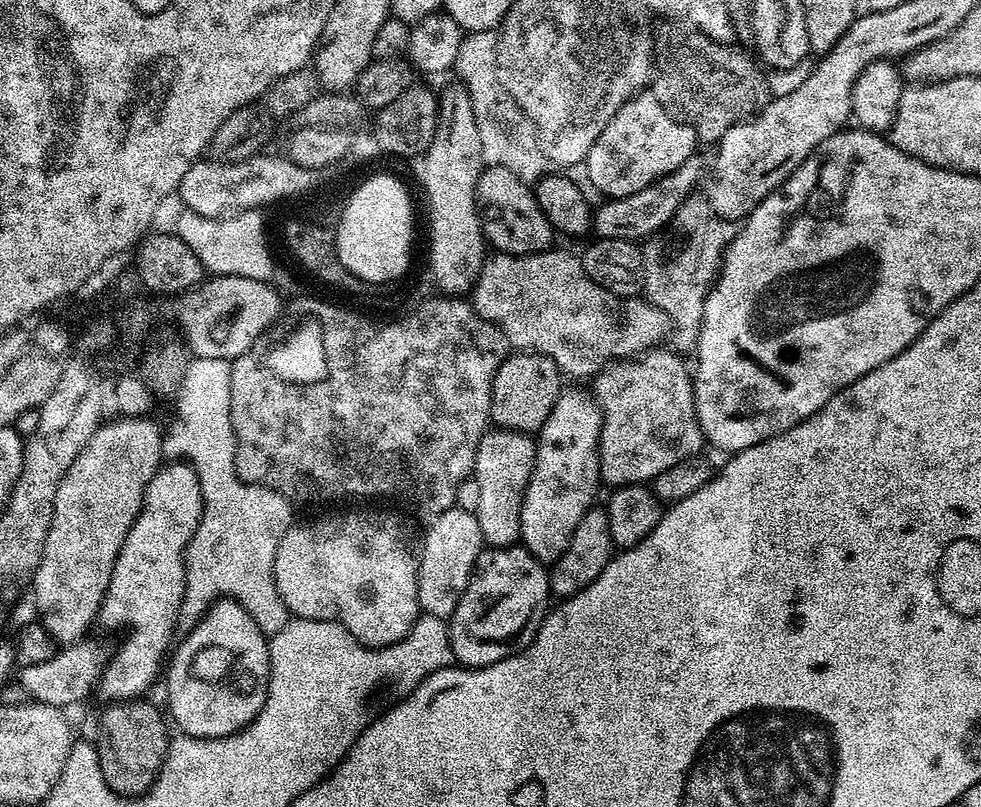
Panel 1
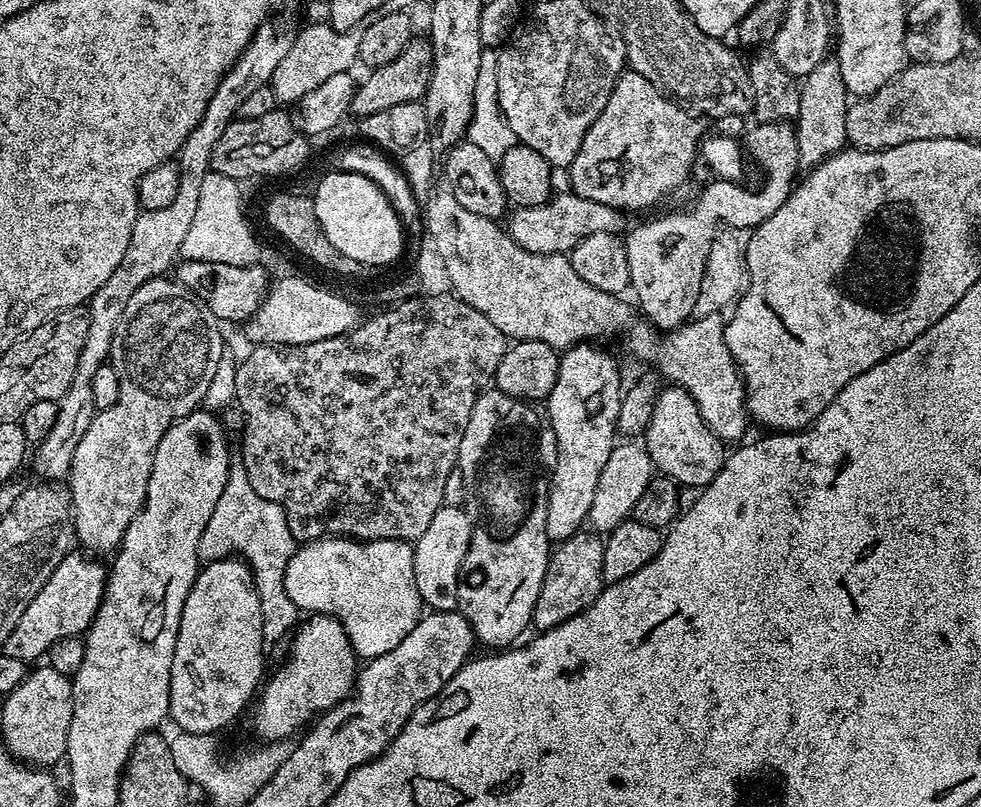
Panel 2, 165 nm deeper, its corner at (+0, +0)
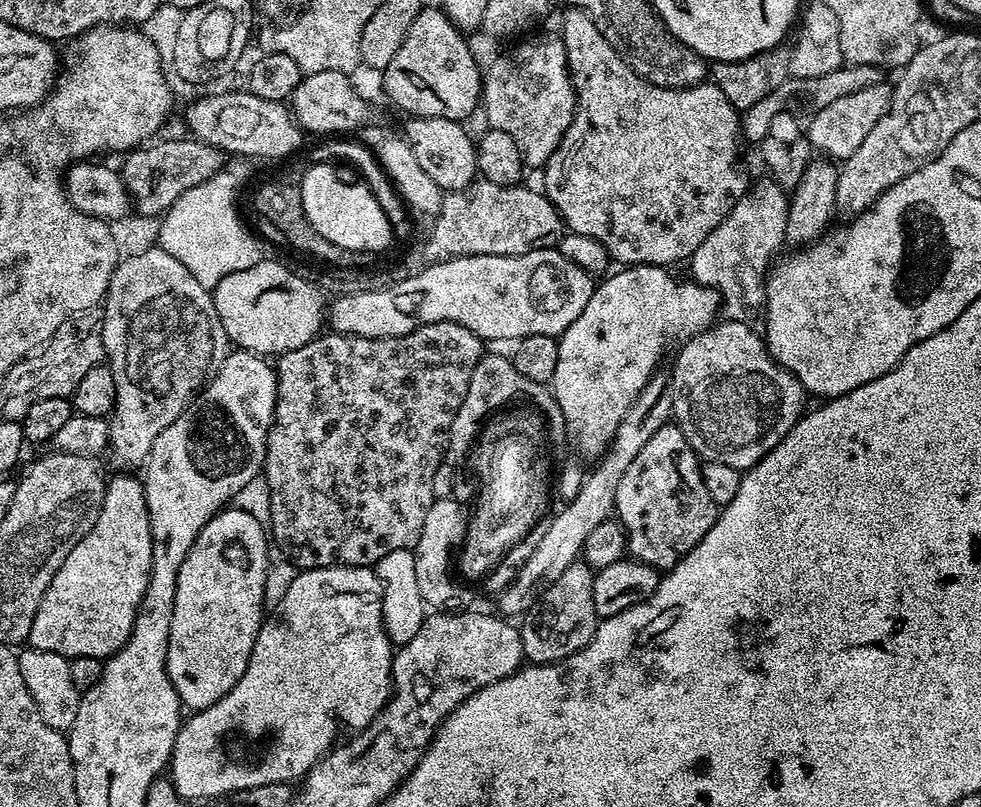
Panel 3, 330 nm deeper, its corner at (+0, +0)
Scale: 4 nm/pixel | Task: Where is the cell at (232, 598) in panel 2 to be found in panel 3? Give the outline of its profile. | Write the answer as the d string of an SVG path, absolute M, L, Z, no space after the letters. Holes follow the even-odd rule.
M228 506L202 529L190 554L182 562L172 603L168 677L185 709L214 706L214 702L230 694L238 678L242 678L262 623L259 608L265 607L264 583L270 563L268 544L270 548L270 536L261 520L254 518L254 514L246 514L246 510Z

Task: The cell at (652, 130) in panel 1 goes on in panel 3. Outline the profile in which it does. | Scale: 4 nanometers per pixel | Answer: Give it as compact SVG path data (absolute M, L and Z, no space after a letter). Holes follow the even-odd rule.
M569 7L564 16L564 25L558 28L558 34L564 39L568 51L568 71L572 74L572 85L576 91L576 113L554 154L548 159L542 169L544 186L542 192L560 212L568 232L586 235L596 239L605 247L609 257L617 260L617 265L631 266L633 264L659 264L672 266L675 260L687 261L706 242L706 234L710 234L722 221L729 219L737 211L738 205L745 199L750 183L744 177L742 169L736 165L736 143L742 140L742 116L735 106L711 82L696 84L692 88L663 88L654 86L648 80L643 80L631 66L620 57L618 50L606 42L606 38L598 30L594 18L581 8Z

